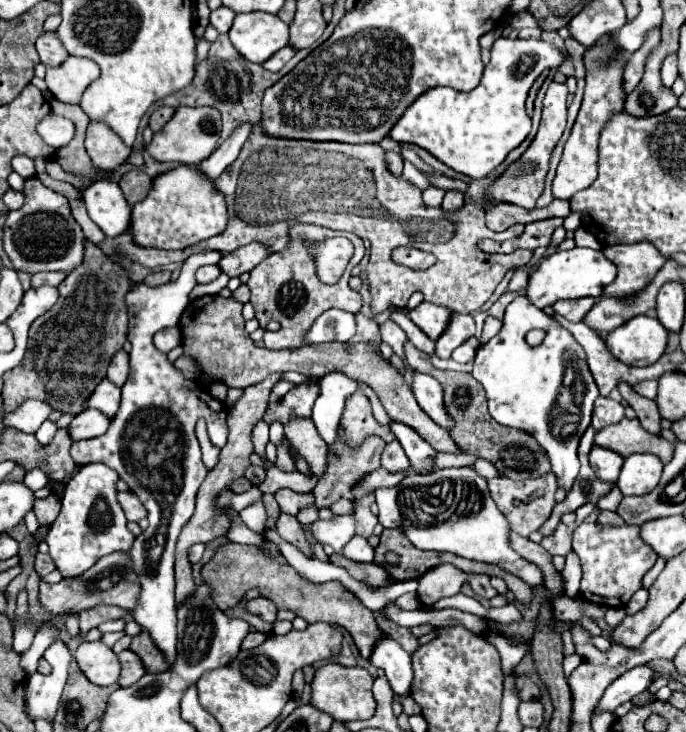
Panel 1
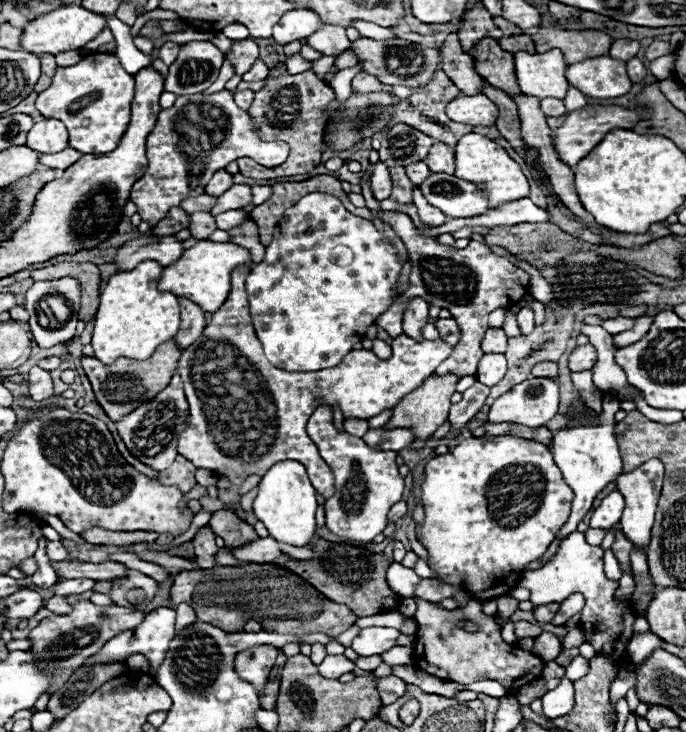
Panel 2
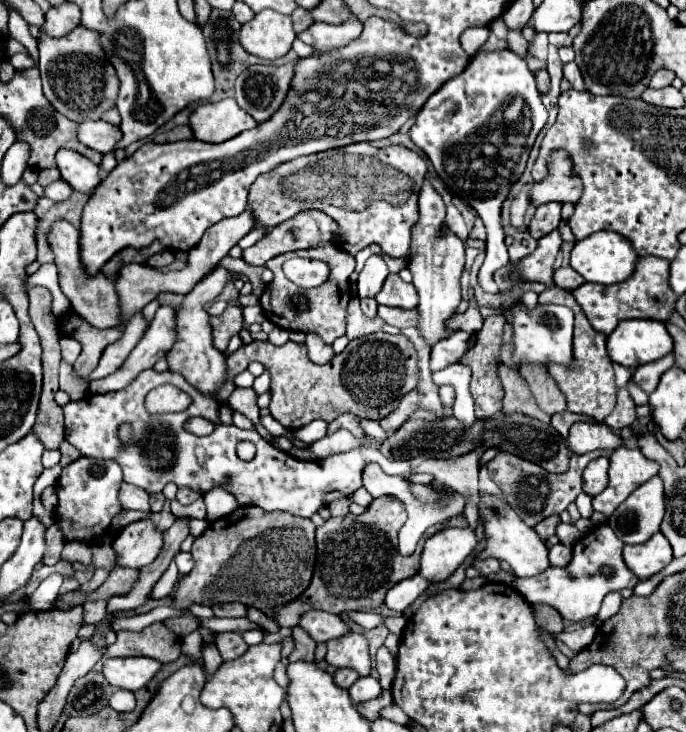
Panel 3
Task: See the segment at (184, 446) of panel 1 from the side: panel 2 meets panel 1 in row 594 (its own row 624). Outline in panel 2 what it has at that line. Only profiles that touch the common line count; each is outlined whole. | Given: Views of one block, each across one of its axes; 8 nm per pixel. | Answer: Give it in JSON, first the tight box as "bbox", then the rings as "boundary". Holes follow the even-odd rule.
{"bbox":[86,608,176,676],"boundary":[[[156,608],[150,614],[146,614],[144,622],[138,628],[132,628],[128,632],[122,632],[118,636],[114,636],[110,642],[106,642],[102,646],[102,650],[94,656],[90,656],[86,662],[104,662],[104,660],[126,660],[132,654],[144,654],[150,663],[151,670],[148,674],[154,676],[154,672],[162,660],[164,654],[168,650],[168,644],[176,636],[175,630],[176,612],[172,608]]]}

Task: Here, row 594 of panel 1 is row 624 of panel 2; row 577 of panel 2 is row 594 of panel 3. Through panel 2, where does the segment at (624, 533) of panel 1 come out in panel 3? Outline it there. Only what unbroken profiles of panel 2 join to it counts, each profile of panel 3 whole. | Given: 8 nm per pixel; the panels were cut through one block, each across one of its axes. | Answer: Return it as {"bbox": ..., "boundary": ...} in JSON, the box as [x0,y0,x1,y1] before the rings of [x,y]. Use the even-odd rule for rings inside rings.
{"bbox":[516,524,638,622],"boundary":[[[608,524],[592,528],[576,546],[574,546],[574,556],[568,562],[568,566],[550,566],[538,576],[532,578],[518,578],[516,580],[516,590],[524,596],[526,602],[530,604],[548,604],[560,612],[564,620],[580,622],[586,618],[594,618],[600,610],[602,598],[612,592],[612,590],[622,590],[622,588],[634,588],[638,578],[626,568],[622,560],[622,542],[620,538],[612,532]],[[608,566],[612,570],[610,576],[606,576],[602,570]]]}

